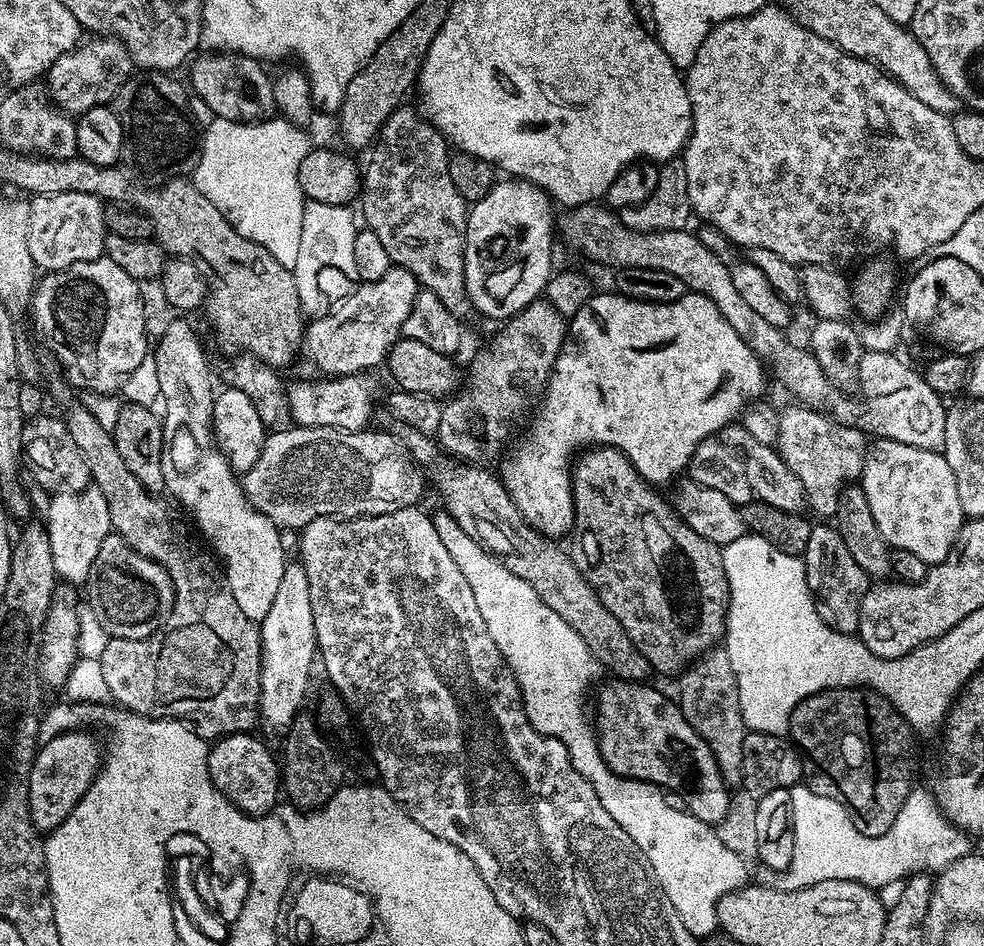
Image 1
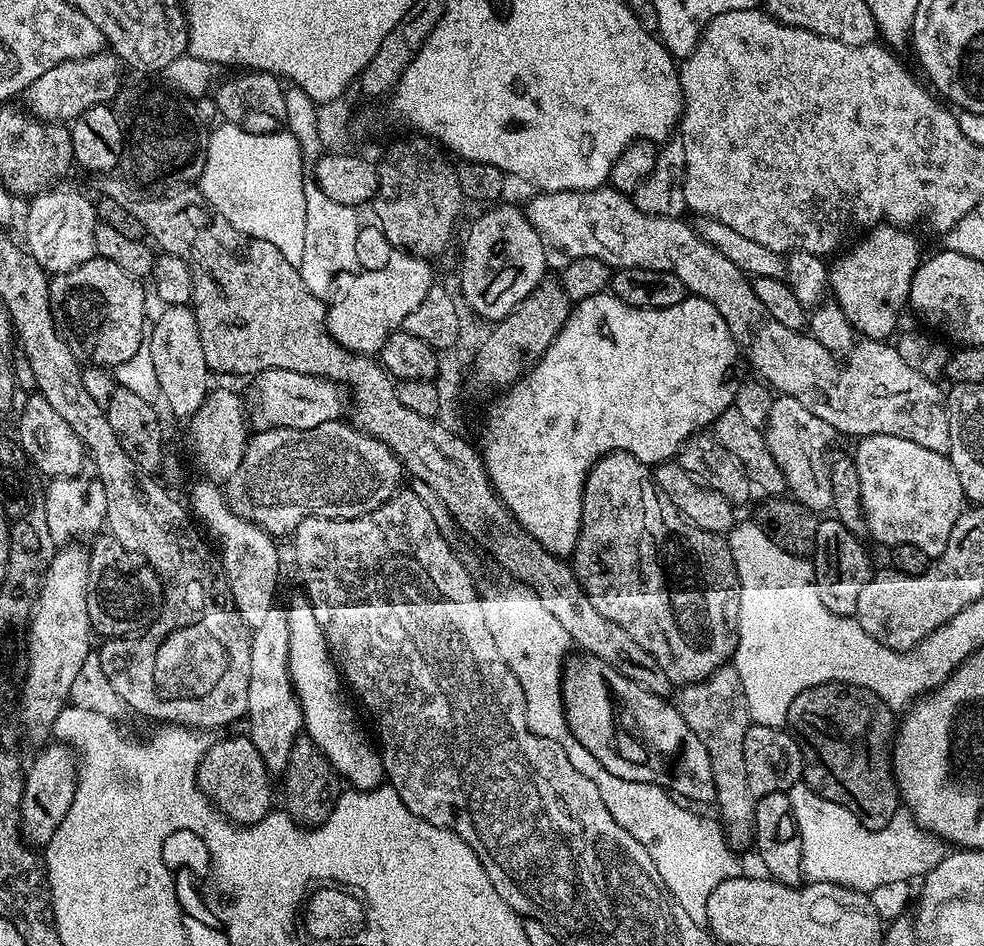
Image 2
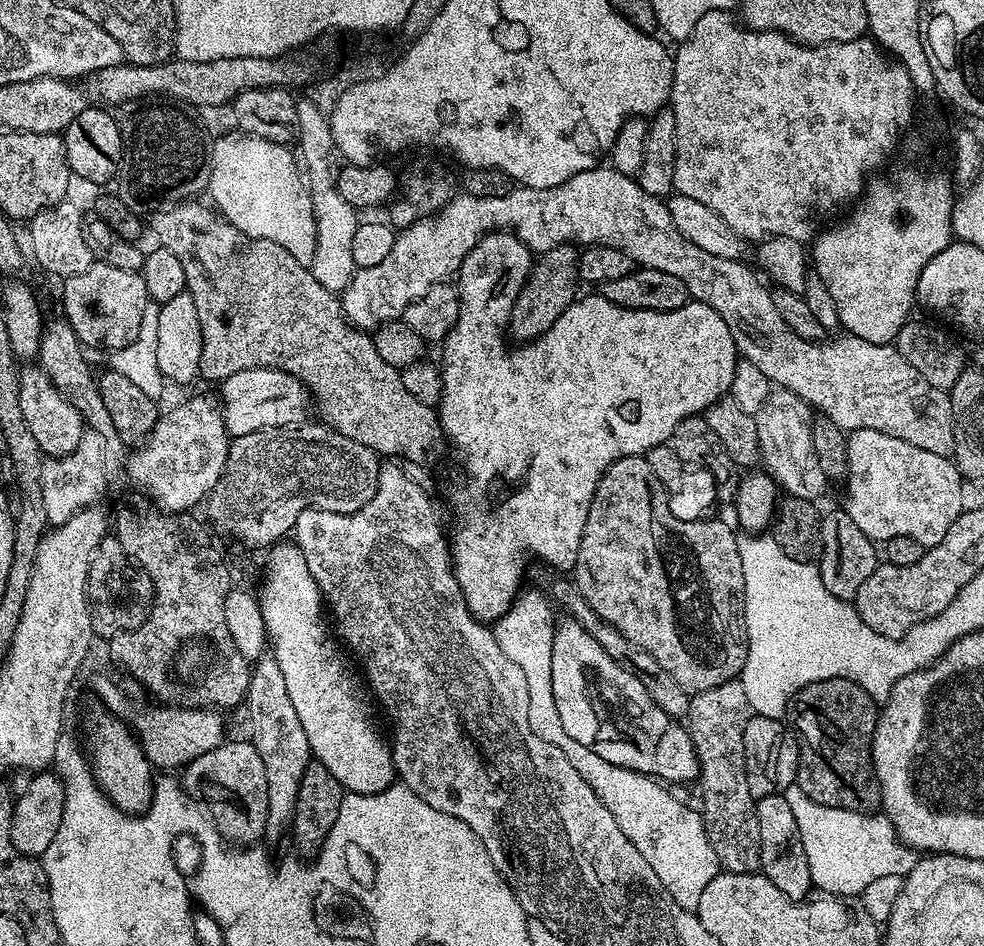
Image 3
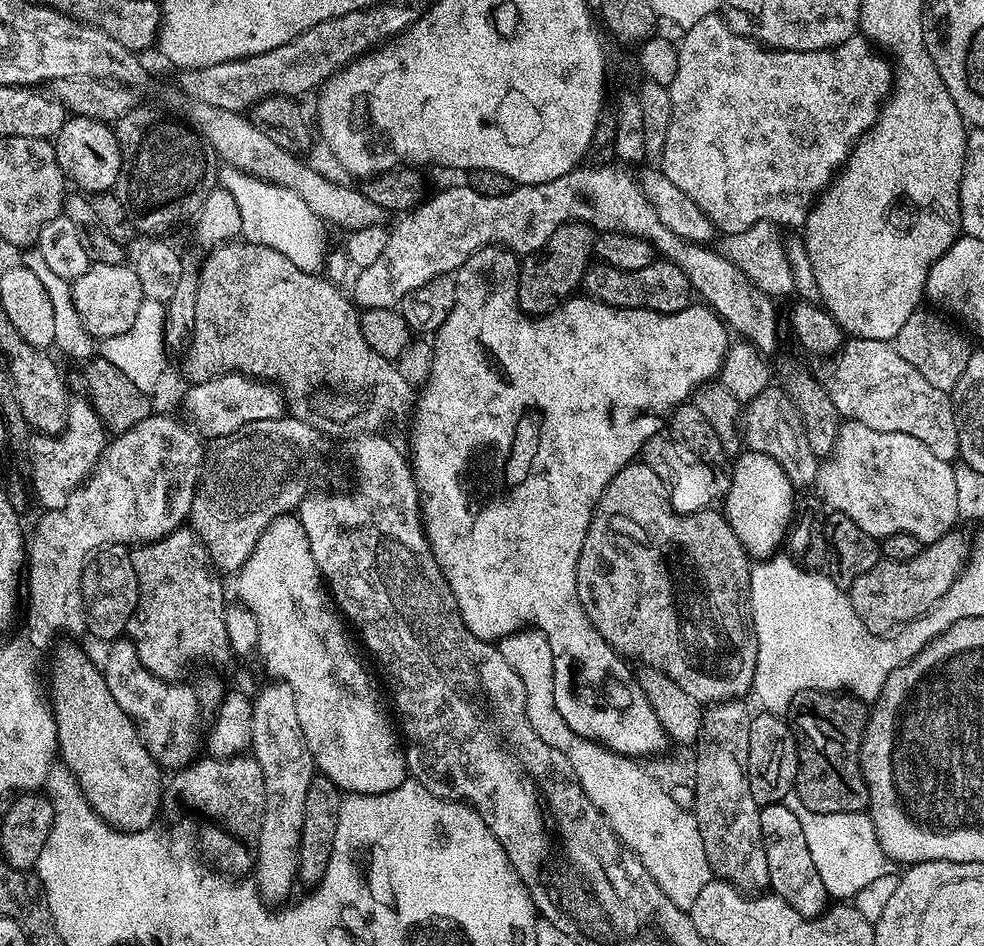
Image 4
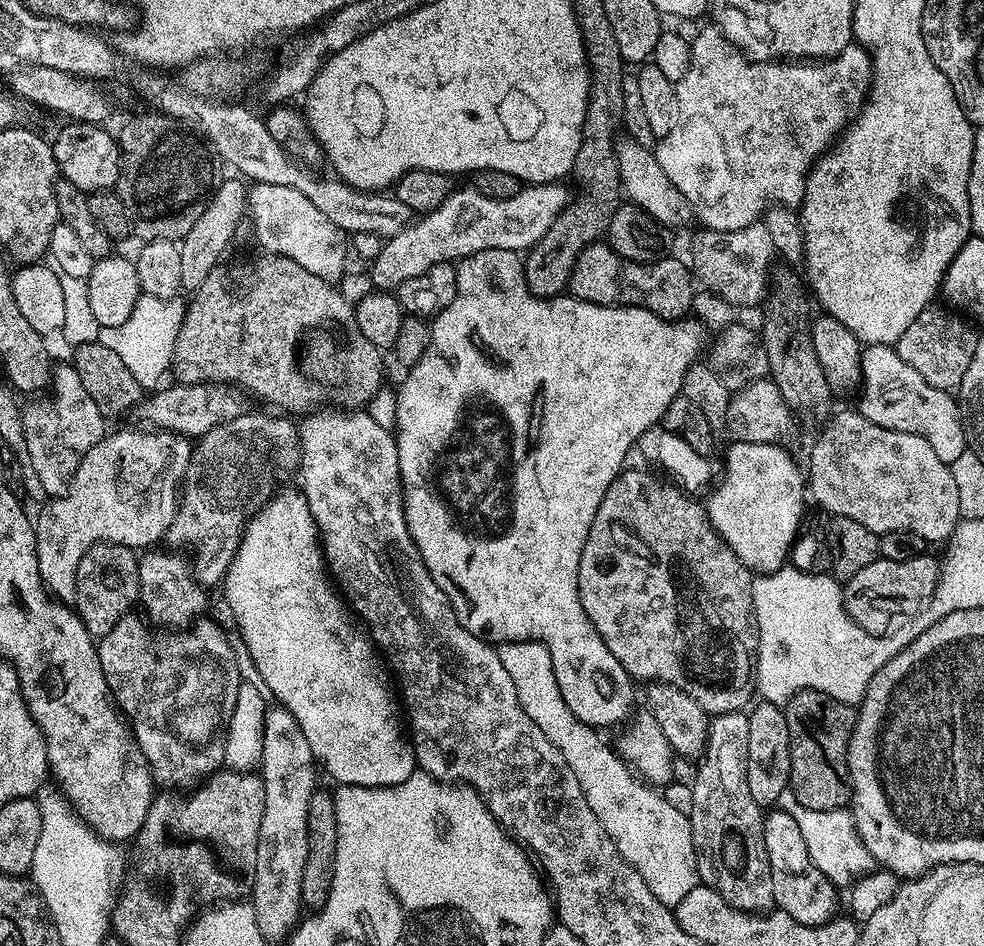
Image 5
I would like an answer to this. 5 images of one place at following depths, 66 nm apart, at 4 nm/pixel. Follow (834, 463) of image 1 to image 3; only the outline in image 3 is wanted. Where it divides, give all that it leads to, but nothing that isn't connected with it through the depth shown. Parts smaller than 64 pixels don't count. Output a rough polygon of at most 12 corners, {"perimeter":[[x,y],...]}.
{"perimeter":[[776,388],[755,417],[760,458],[787,495],[819,501],[813,409]]}

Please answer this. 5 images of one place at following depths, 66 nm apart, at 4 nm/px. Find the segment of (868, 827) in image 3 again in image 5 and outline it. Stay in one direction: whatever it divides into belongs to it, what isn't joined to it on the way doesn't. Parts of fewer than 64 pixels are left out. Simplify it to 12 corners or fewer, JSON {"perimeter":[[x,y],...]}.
{"perimeter":[[791,790],[779,811],[802,830],[814,866],[837,889],[877,867],[851,811],[809,810]]}

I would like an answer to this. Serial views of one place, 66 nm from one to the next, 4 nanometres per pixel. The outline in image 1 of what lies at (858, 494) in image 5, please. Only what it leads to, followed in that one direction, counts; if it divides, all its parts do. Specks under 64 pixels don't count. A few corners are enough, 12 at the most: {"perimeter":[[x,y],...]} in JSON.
{"perimeter":[[882,439],[864,489],[889,549],[930,566],[966,519],[943,454]]}

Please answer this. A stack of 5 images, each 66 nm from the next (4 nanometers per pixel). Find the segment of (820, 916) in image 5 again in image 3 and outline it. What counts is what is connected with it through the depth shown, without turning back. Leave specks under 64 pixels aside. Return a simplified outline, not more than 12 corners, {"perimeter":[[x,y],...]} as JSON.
{"perimeter":[[787,795],[757,800],[759,871],[786,898],[813,891]]}

